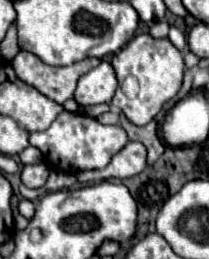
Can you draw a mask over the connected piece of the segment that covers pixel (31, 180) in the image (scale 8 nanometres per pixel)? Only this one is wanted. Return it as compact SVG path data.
M37 163L37 165L25 165L21 171L21 181L25 183L25 187L29 189L39 189L45 185L49 177L49 167L45 163Z

